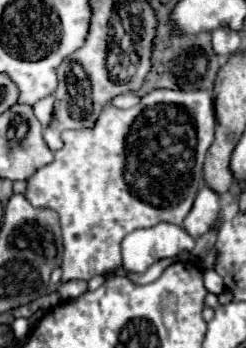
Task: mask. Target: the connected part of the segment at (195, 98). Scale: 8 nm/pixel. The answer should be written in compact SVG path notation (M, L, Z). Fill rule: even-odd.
M153 89L131 109L107 105L93 127L63 133L63 147L55 151L55 161L39 169L27 181L27 201L33 207L53 209L59 215L63 235L63 275L61 281L85 279L121 265L121 241L135 229L153 227L161 221L181 225L203 179L203 161L213 143L215 111L211 91L167 91Z

